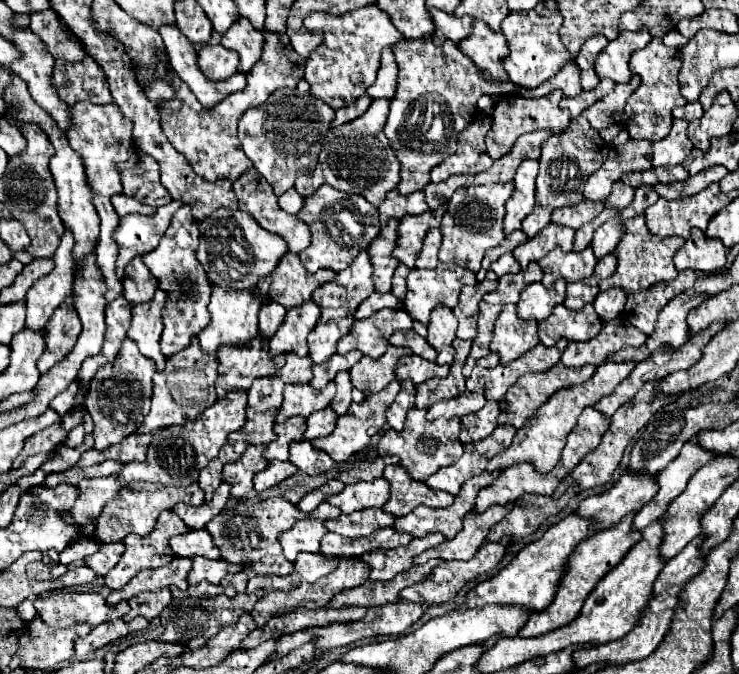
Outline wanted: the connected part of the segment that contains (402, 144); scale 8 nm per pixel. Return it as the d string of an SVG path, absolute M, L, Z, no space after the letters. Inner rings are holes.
M423 35L413 41L401 39L399 43L393 45L393 51L395 51L395 61L399 65L399 85L397 85L397 93L391 101L389 117L385 123L385 135L401 163L401 181L399 181L397 189L401 191L401 195L409 195L409 193L421 191L431 181L429 171L435 165L439 165L443 159L447 159L455 153L457 135L475 117L477 99L481 95L485 95L485 93L493 95L493 97L509 95L509 93L515 93L519 87L515 87L515 83L511 83L511 81L495 83L495 81L485 79L483 71L479 71L479 67L475 67L475 63L471 63L471 59L467 59L467 55L463 55L459 51L459 47L455 43L451 43L449 39L443 45L435 45L431 41L431 35Z

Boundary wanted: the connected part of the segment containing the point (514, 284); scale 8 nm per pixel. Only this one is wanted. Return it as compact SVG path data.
M523 271L509 273L509 275L499 277L499 289L493 291L493 293L487 293L483 299L487 303L499 303L499 305L517 303L519 301L519 293L523 291L523 287L525 287Z

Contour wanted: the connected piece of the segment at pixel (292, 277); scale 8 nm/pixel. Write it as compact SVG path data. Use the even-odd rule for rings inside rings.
M285 253L279 261L279 267L275 267L273 271L269 299L281 303L285 309L291 309L311 299L313 289L331 279L335 279L335 273L331 269L309 273L297 255Z

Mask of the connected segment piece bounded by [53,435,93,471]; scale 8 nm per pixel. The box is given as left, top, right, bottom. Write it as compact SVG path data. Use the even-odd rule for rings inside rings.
M87 435L87 443L83 443L83 447L73 447L73 449L67 445L59 447L57 449L59 455L55 455L55 459L53 459L53 471L65 471L65 469L75 467L81 453L87 449L93 449L93 435Z

